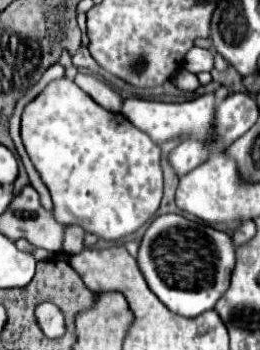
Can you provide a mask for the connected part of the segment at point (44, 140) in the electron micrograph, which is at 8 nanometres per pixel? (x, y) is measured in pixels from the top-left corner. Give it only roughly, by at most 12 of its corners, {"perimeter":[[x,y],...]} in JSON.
{"perimeter":[[70,79],[20,137],[58,223],[118,241],[160,207],[160,147]]}

